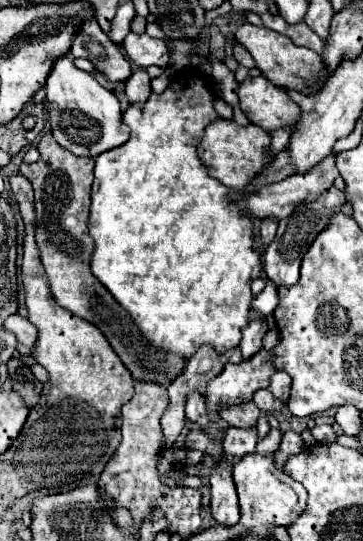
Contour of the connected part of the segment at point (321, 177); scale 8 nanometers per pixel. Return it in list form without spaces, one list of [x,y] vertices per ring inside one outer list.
[[[329,153],[317,167],[313,167],[313,171],[307,171],[305,175],[291,175],[279,183],[271,183],[271,185],[265,185],[259,193],[255,195],[247,195],[247,213],[251,217],[257,217],[257,219],[265,219],[265,217],[277,217],[277,219],[283,219],[283,217],[289,217],[291,211],[301,205],[301,203],[309,203],[309,201],[315,201],[321,193],[325,193],[335,177],[339,175],[337,167],[335,167],[335,157],[333,153]]]

